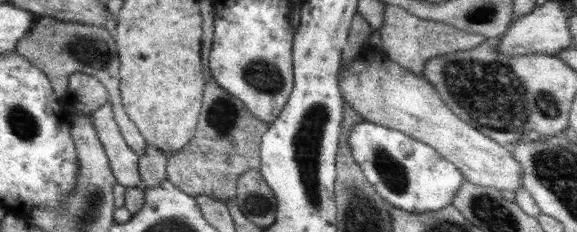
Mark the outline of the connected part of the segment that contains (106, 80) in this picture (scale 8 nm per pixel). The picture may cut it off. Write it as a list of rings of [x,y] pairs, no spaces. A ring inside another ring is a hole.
[[[39,16],[36,26],[22,38],[16,46],[16,53],[32,62],[50,80],[52,89],[58,97],[65,96],[71,74],[82,72],[98,78],[110,94],[114,120],[125,143],[140,158],[145,156],[147,143],[136,125],[127,117],[120,93],[120,56],[114,37],[106,28],[92,24],[67,22],[59,18]]]

